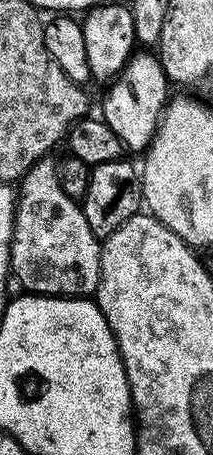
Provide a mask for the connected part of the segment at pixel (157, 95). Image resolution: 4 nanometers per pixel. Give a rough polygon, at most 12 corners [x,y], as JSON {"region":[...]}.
{"region":[[133,53],[104,94],[104,122],[147,151],[170,83],[155,53]]}

